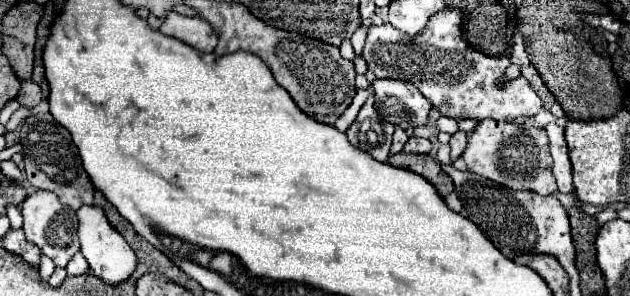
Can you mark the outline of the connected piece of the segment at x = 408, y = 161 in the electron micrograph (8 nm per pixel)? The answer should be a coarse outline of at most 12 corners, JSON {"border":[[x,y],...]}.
{"border":[[391,154],[389,164],[427,178],[445,198],[453,182],[427,154]]}

